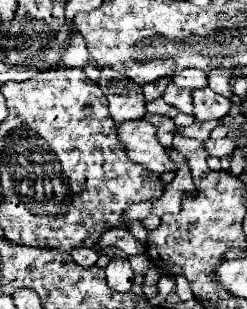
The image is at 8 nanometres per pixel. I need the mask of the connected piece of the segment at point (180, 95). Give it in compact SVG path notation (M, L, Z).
M173 82L165 88L163 98L167 100L167 104L179 108L179 110L185 112L185 114L191 114L191 112L193 112L193 98L191 98L191 92L177 88Z

